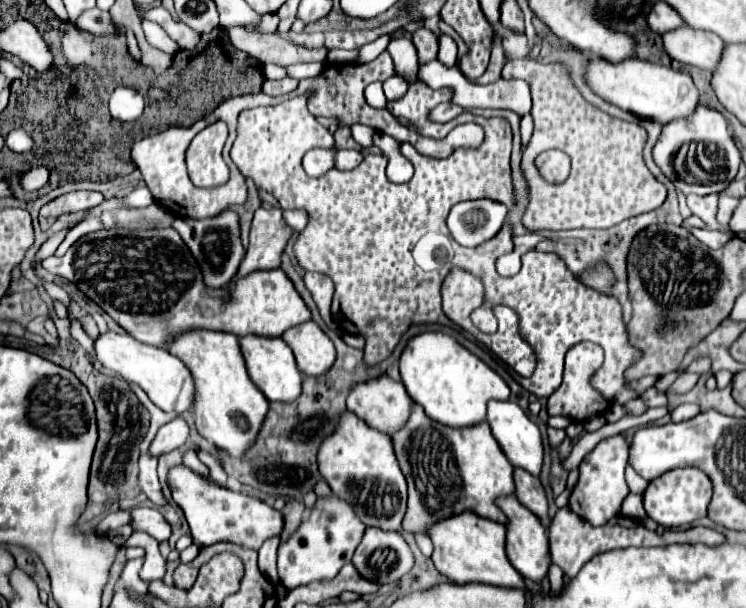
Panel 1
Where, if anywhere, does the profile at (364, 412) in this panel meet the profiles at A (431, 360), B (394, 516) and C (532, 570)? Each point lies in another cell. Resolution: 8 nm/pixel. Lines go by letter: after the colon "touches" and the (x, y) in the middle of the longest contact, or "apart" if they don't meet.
A: touches (407, 391)
B: touches (367, 423)
C: apart

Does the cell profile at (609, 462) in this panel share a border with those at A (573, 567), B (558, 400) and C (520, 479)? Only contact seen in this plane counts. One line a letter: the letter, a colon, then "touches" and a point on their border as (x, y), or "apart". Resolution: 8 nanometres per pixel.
A: touches (586, 520)
B: apart
C: apart

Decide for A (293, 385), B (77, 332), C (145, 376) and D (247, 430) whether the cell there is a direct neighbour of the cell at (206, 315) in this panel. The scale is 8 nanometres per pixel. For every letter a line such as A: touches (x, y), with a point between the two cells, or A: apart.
A: touches (260, 335)
B: apart
C: touches (144, 342)
D: touches (203, 329)

